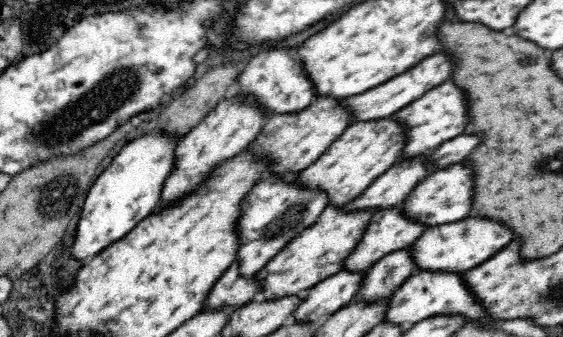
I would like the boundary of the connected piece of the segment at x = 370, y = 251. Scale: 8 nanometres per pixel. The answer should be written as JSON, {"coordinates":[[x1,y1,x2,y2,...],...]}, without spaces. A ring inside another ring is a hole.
{"coordinates":[[399,205,375,211,370,224,365,230,366,234,363,235,357,247,355,247,351,255,345,260,344,269,348,269,349,271,353,271,353,269,356,271,367,271,378,259,388,256,390,253,397,251,397,249,403,249,415,243,415,240,423,235,427,227,429,225,419,223,407,217,404,209]]}

